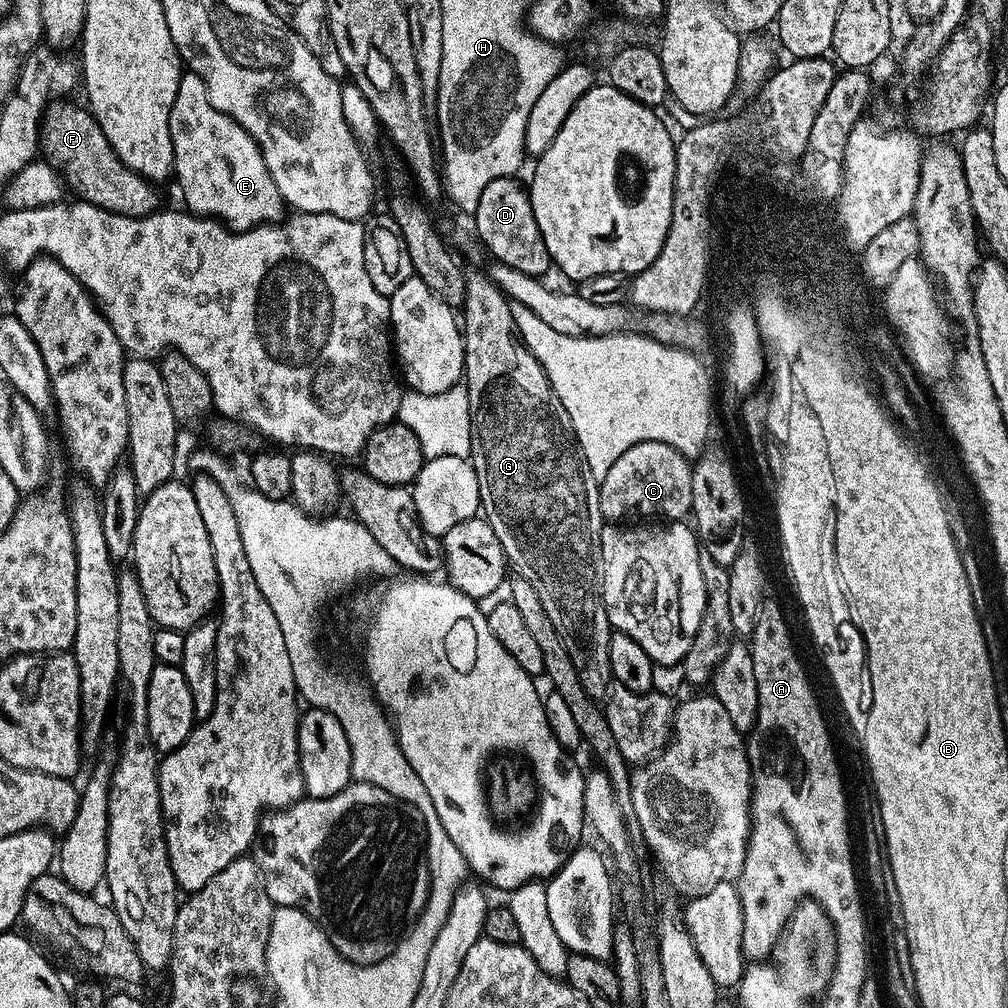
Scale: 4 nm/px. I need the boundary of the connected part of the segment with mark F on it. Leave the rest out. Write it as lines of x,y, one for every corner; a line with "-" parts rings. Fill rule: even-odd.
53,99
45,107
39,143
43,159
53,168
62,170
67,187
71,191
73,188
85,204
96,204
123,216
150,216
157,211
161,207
160,192
156,189
159,187
121,162
87,107
79,108
64,100
67,99

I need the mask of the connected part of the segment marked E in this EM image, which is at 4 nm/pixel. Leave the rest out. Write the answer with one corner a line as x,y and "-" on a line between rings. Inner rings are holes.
191,70
181,75
170,116
170,132
176,158
174,176
180,179
189,213
218,220
234,232
249,232
261,224
274,224
285,215
285,200
268,169
260,145
236,119
227,116
208,101
208,87
204,85
203,78

